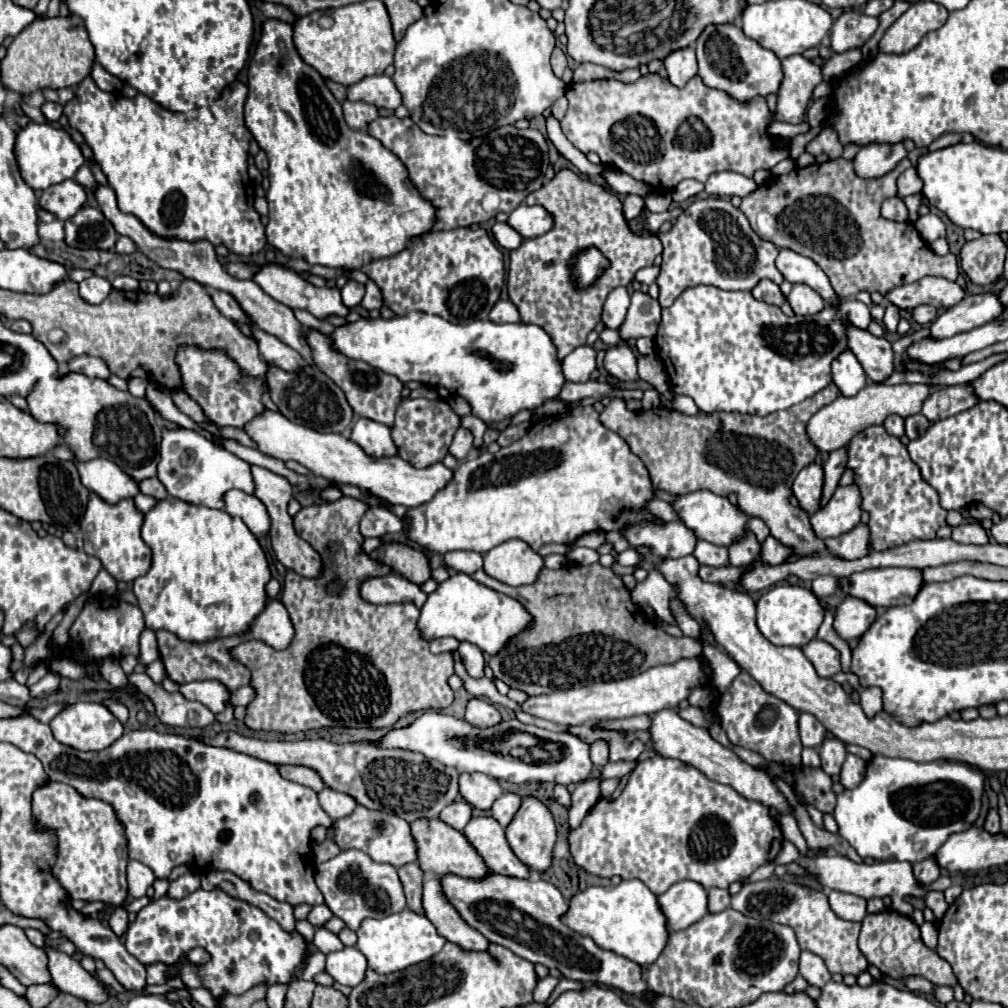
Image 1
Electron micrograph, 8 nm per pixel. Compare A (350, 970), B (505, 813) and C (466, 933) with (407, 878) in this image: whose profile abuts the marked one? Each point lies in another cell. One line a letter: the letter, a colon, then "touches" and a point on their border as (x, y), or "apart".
A: apart
B: apart
C: touches (422, 895)

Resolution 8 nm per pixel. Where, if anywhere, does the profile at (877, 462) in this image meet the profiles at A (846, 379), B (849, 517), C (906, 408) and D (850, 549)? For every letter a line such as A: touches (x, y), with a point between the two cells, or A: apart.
A: apart
B: touches (859, 495)
C: touches (862, 429)
D: touches (869, 536)

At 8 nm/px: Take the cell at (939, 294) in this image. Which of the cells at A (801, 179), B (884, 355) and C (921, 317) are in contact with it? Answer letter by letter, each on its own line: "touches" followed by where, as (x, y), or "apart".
A: touches (919, 279)
B: apart
C: touches (927, 304)

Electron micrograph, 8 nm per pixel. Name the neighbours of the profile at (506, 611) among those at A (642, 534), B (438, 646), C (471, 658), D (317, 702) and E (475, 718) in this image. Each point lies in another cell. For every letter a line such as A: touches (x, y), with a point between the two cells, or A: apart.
A: apart
B: touches (446, 636)
C: touches (477, 647)
D: touches (418, 629)
E: apart

